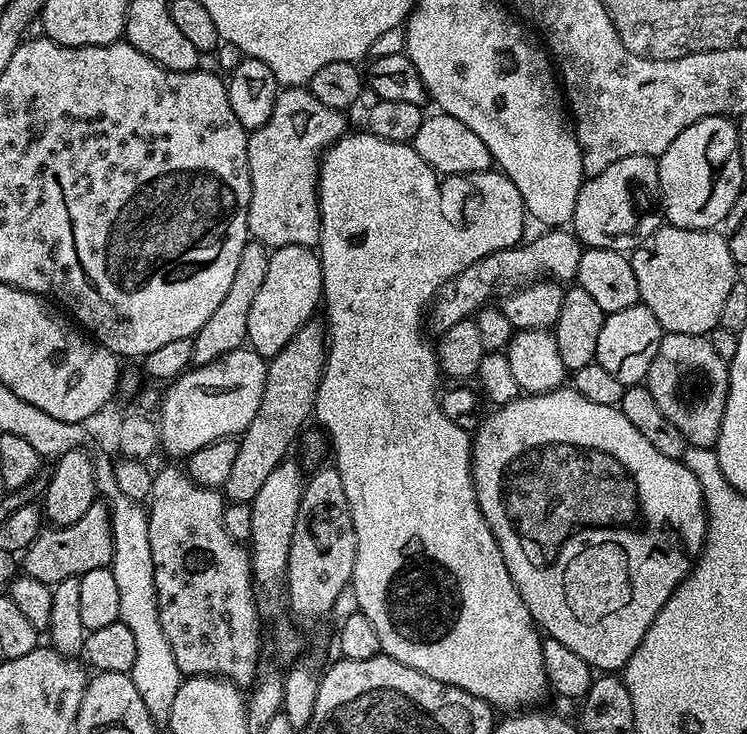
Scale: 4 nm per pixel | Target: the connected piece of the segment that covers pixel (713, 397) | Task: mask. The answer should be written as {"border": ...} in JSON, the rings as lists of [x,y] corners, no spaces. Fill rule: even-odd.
{"border":[[[665,332],[660,339],[658,354],[654,354],[646,377],[646,386],[658,402],[658,410],[678,426],[685,445],[712,448],[722,430],[722,418],[728,397],[729,361],[718,358],[707,335]]]}

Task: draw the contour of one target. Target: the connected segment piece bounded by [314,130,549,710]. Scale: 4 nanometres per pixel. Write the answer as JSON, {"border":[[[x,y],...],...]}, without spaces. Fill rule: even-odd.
{"border":[[[367,130],[351,132],[341,136],[320,157],[318,255],[322,266],[322,286],[324,287],[322,312],[328,315],[328,320],[326,319],[328,357],[324,363],[324,373],[322,382],[318,386],[314,409],[314,420],[325,428],[323,431],[330,445],[331,455],[332,452],[336,455],[334,466],[338,474],[342,474],[346,502],[350,502],[352,511],[356,535],[356,557],[350,586],[354,594],[358,594],[359,612],[366,618],[370,618],[370,626],[374,626],[374,634],[378,634],[383,655],[394,658],[438,682],[466,690],[470,695],[485,700],[493,709],[516,710],[521,706],[536,706],[539,705],[536,703],[543,698],[544,692],[549,691],[546,670],[542,666],[544,640],[532,620],[530,610],[526,610],[526,602],[522,602],[514,586],[514,578],[510,578],[510,570],[506,570],[502,550],[476,501],[476,487],[472,481],[472,436],[464,433],[457,421],[451,420],[443,413],[440,405],[441,397],[438,395],[441,391],[440,380],[442,381],[440,364],[436,361],[433,341],[431,339],[428,341],[428,336],[424,333],[426,313],[435,301],[437,293],[449,280],[460,276],[462,270],[466,270],[466,266],[503,248],[515,248],[525,239],[524,199],[522,194],[518,194],[518,186],[514,186],[514,182],[510,182],[510,178],[499,170],[469,172],[461,176],[448,174],[441,179],[436,169],[430,167],[411,144],[386,142]]]}

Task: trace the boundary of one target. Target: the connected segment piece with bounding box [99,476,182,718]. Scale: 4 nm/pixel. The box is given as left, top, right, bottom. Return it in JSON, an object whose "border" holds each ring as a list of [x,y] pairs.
{"border":[[[104,476],[104,491],[99,495],[104,498],[114,497],[107,501],[114,538],[114,554],[110,567],[114,582],[118,585],[119,620],[130,626],[134,633],[134,642],[138,646],[138,658],[134,658],[130,675],[134,686],[138,686],[138,694],[142,694],[142,702],[146,702],[146,710],[150,710],[153,718],[167,718],[170,706],[174,706],[174,694],[178,694],[180,689],[182,674],[178,670],[178,662],[174,660],[174,650],[170,648],[170,642],[162,632],[162,622],[158,620],[148,509],[141,501],[120,493],[115,476]]]}

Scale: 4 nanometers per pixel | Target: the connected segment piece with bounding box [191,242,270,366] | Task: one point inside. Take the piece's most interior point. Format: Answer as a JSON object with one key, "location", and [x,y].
{"location":[226,330]}

